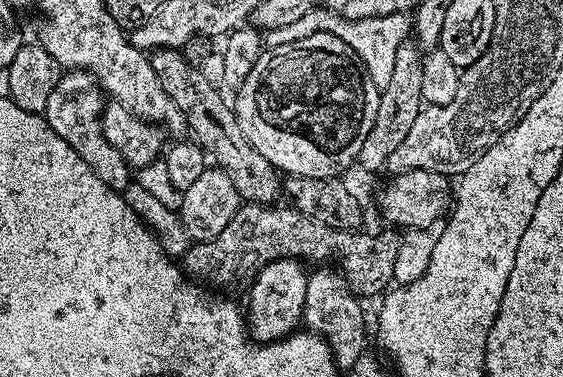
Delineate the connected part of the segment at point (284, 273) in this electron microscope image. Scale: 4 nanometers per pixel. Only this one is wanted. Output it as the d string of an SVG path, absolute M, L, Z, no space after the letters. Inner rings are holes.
M294 258L268 261L255 270L251 278L252 286L248 289L248 309L246 305L246 328L253 342L280 341L281 338L297 332L303 320L303 303L309 274L309 270Z

